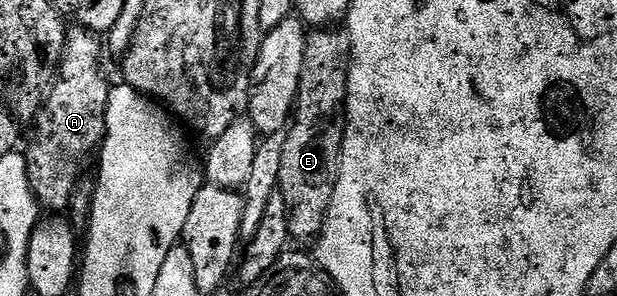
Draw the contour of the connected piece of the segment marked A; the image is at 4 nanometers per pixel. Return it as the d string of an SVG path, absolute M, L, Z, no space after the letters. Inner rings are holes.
M80 27L68 30L61 67L35 118L29 149L24 150L27 175L38 206L49 209L45 211L53 215L64 214L72 206L73 197L79 192L81 172L89 156L94 156L105 140L105 112L111 85L105 82L101 53L103 57L103 41L98 34Z

